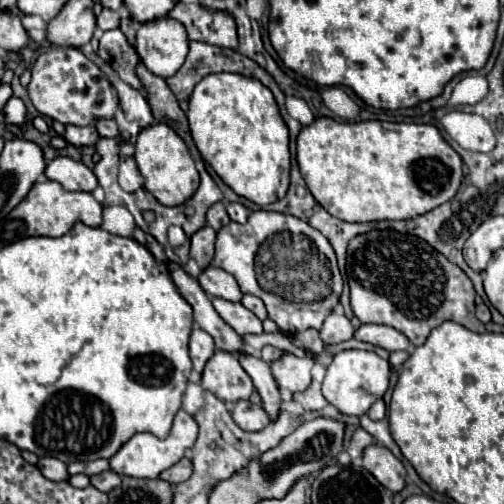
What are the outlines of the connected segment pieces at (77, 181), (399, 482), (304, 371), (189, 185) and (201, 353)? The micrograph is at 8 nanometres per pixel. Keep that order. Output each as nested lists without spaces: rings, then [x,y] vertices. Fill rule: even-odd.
[[[56,157],[50,161],[46,177],[58,181],[66,191],[94,191],[98,185],[96,175],[84,163],[70,157]]]
[[[370,445],[364,451],[364,467],[392,493],[400,493],[406,485],[404,465],[382,445]]]
[[[284,353],[282,359],[272,363],[272,375],[280,389],[288,389],[290,393],[302,393],[310,387],[310,369],[314,359],[309,356],[296,357],[292,353]]]
[[[164,123],[150,125],[140,131],[138,141],[136,141],[134,159],[144,177],[144,189],[148,193],[152,193],[166,207],[182,205],[182,201],[188,201],[200,185],[200,177],[194,167],[194,161],[188,153],[186,143],[176,135],[174,129],[170,129]]]
[[[194,327],[192,335],[190,335],[190,359],[192,359],[196,373],[202,373],[202,369],[212,353],[214,353],[214,339],[200,327]]]

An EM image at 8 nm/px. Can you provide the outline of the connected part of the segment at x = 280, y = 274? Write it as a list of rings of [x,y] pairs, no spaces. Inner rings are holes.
[[[254,211],[246,225],[232,221],[222,227],[216,237],[212,265],[232,273],[242,293],[260,297],[268,309],[268,317],[286,335],[306,329],[320,331],[326,315],[338,305],[344,285],[330,241],[306,221],[284,213]]]

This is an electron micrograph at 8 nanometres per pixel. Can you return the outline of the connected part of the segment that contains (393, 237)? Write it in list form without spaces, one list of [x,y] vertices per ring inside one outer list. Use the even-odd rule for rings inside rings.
[[[370,231],[366,235],[358,235],[348,245],[348,259],[346,259],[346,273],[350,285],[350,303],[354,315],[362,323],[378,323],[398,329],[408,337],[414,345],[424,345],[426,337],[434,327],[444,321],[454,321],[474,333],[484,331],[484,323],[480,323],[474,315],[474,287],[470,279],[460,271],[454,263],[450,263],[442,253],[430,247],[426,241],[410,235],[410,233],[396,233],[396,231]]]

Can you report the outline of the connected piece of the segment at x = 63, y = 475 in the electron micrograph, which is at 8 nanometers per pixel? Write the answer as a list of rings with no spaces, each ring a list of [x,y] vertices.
[[[42,457],[38,459],[36,467],[40,469],[40,473],[50,479],[50,481],[66,481],[68,479],[68,471],[66,465],[54,457]]]

